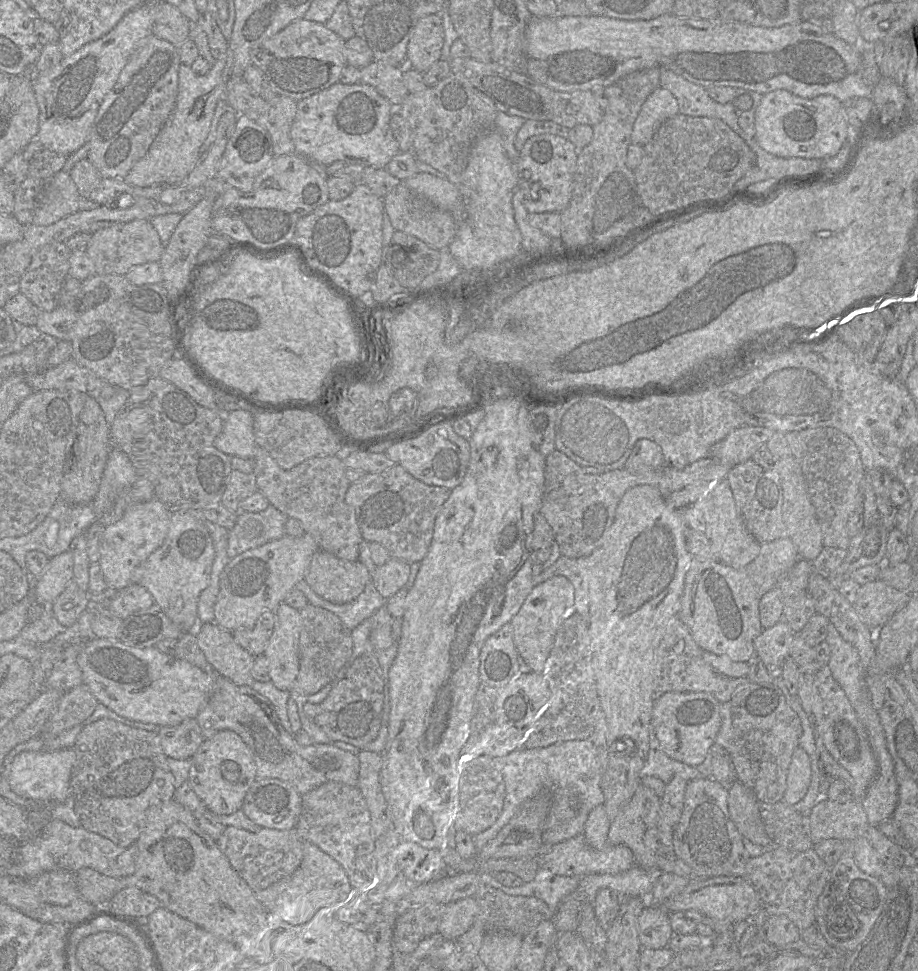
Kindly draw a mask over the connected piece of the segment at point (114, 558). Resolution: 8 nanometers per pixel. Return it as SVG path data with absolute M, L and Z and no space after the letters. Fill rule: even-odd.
M156 497L127 507L123 517L104 528L99 540L99 560L106 583L116 591L131 584L134 569L158 549L169 529L171 513Z

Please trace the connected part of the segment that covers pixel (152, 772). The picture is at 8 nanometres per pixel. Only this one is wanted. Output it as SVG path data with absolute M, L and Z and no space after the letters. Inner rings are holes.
M100 719L83 727L73 750L75 763L71 777L71 794L81 826L109 839L119 847L131 847L141 832L150 807L157 802L173 799L177 788L158 734L112 719Z

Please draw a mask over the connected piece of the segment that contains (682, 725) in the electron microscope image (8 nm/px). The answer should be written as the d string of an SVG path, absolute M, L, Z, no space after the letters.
M669 691L654 699L651 727L662 750L672 759L697 766L705 759L720 728L720 702L706 692Z

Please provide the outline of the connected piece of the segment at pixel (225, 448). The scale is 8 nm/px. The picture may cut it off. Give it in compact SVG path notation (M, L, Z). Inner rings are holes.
M238 409L223 415L223 428L215 438L214 446L229 456L253 459L257 447L253 432L253 413Z

